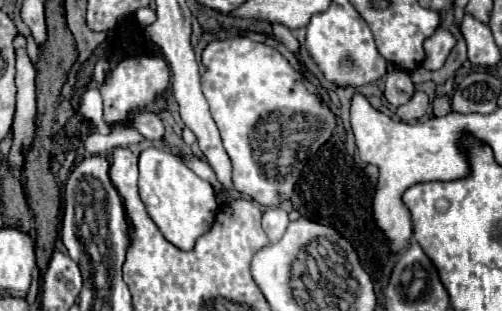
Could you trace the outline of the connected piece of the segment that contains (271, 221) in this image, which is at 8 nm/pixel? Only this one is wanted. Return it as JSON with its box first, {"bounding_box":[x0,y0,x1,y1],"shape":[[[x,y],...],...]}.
{"bounding_box":[263,208,289,242],"shape":[[[267,208],[263,212],[263,230],[271,242],[275,242],[275,240],[279,240],[279,236],[283,236],[287,224],[289,224],[289,218],[283,208]]]}

